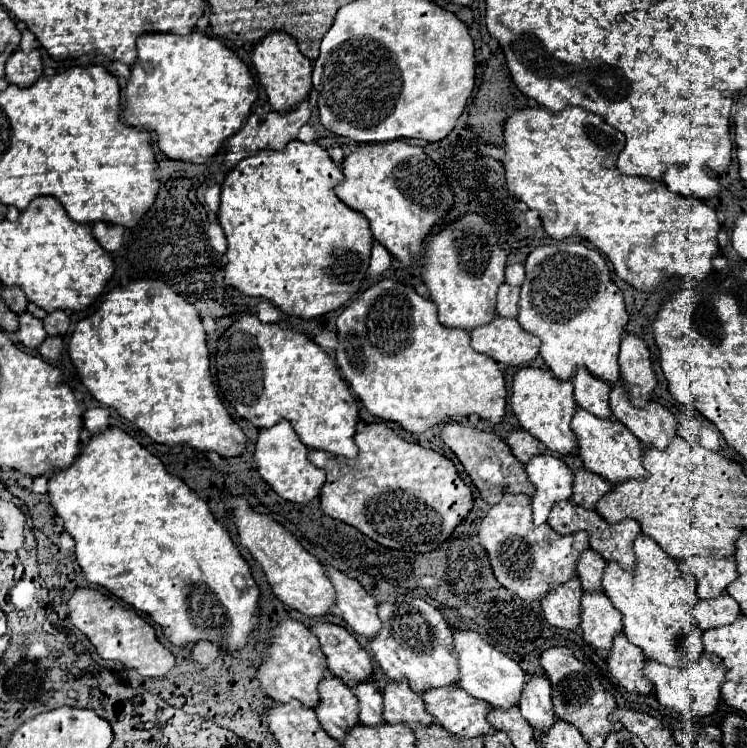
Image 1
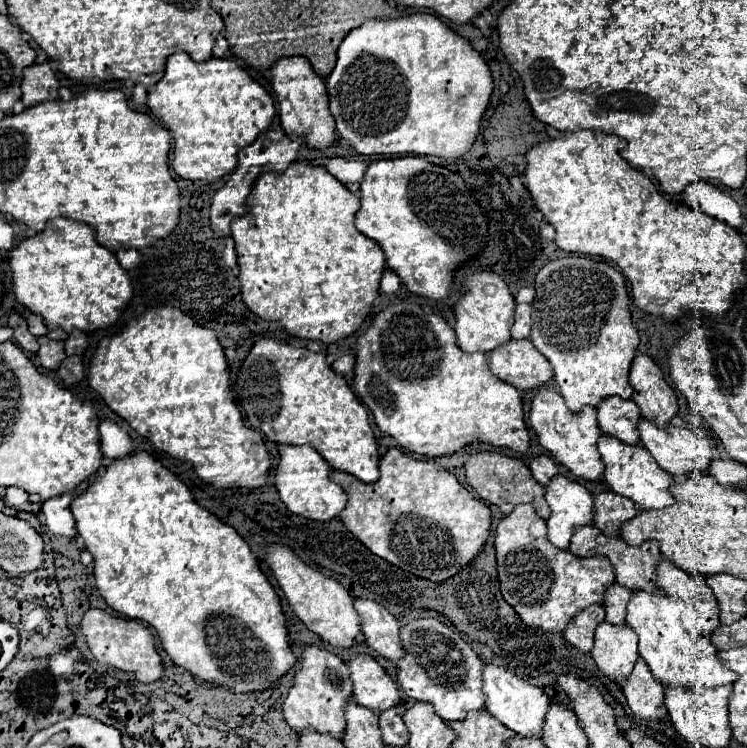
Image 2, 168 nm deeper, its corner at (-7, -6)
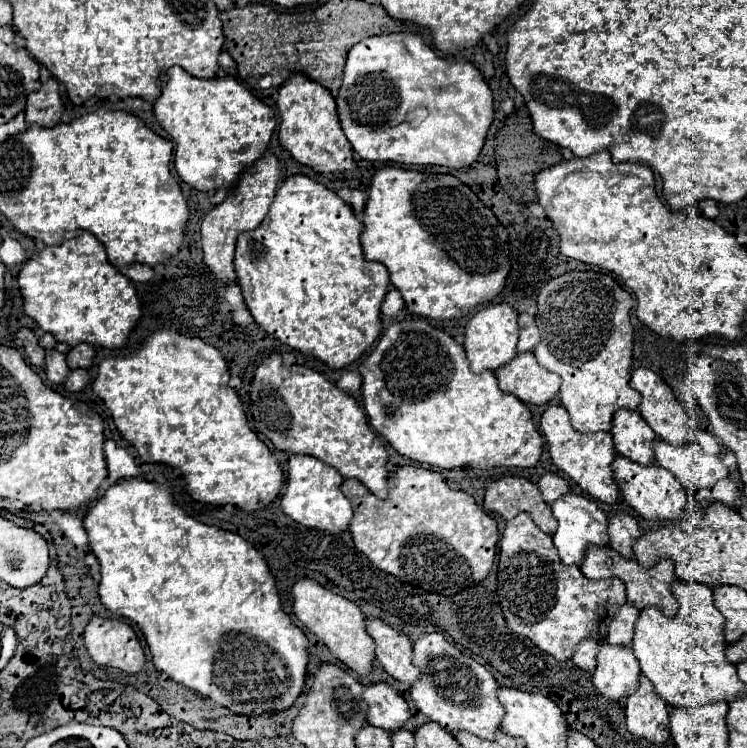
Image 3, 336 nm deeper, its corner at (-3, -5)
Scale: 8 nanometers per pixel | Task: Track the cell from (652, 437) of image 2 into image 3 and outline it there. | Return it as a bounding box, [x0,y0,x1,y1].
[653,440,729,490]

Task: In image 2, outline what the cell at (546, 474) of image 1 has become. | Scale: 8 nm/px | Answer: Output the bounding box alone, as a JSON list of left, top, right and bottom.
[545,475,593,551]

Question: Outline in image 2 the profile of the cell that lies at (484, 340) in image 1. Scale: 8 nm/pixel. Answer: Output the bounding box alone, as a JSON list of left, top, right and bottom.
[489,339,553,391]

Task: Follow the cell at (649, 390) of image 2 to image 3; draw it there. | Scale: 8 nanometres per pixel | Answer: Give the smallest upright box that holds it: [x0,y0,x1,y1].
[631,368,695,444]

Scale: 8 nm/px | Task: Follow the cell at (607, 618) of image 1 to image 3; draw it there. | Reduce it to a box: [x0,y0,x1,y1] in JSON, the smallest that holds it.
[593,642,639,700]

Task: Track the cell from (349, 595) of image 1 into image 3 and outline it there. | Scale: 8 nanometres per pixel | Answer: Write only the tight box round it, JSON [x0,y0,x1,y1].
[367,618,419,684]

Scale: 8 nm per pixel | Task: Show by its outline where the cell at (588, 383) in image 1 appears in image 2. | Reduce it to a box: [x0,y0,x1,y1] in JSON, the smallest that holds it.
[597,397,641,445]

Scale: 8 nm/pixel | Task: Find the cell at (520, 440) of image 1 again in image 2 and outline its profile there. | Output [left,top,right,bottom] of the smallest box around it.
[531,455,559,487]

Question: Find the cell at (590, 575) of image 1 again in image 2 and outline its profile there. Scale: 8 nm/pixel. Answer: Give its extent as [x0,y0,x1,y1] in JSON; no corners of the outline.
[605,583,631,625]

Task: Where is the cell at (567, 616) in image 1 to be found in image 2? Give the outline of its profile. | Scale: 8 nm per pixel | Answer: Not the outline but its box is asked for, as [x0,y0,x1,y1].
[565,605,605,653]

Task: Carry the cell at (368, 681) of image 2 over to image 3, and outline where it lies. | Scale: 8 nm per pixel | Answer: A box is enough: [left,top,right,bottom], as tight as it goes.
[363,682,411,730]

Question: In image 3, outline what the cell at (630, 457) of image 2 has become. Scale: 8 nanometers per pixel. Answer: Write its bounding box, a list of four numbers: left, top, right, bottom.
[611,456,689,520]

